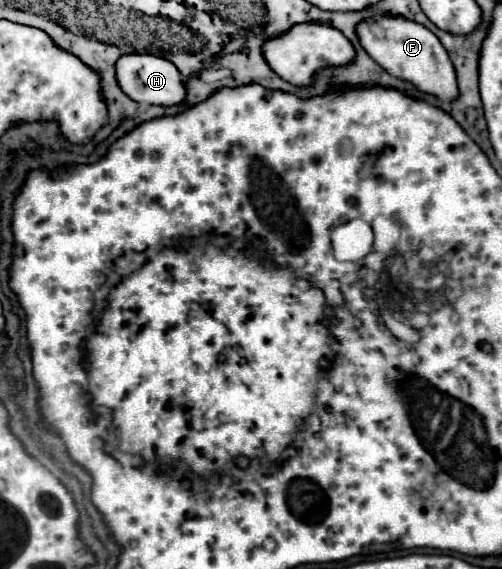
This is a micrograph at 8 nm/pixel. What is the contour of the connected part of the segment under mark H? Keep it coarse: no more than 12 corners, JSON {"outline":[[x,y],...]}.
{"outline":[[121,54],[119,88],[135,102],[185,100],[181,74],[163,56]]}

